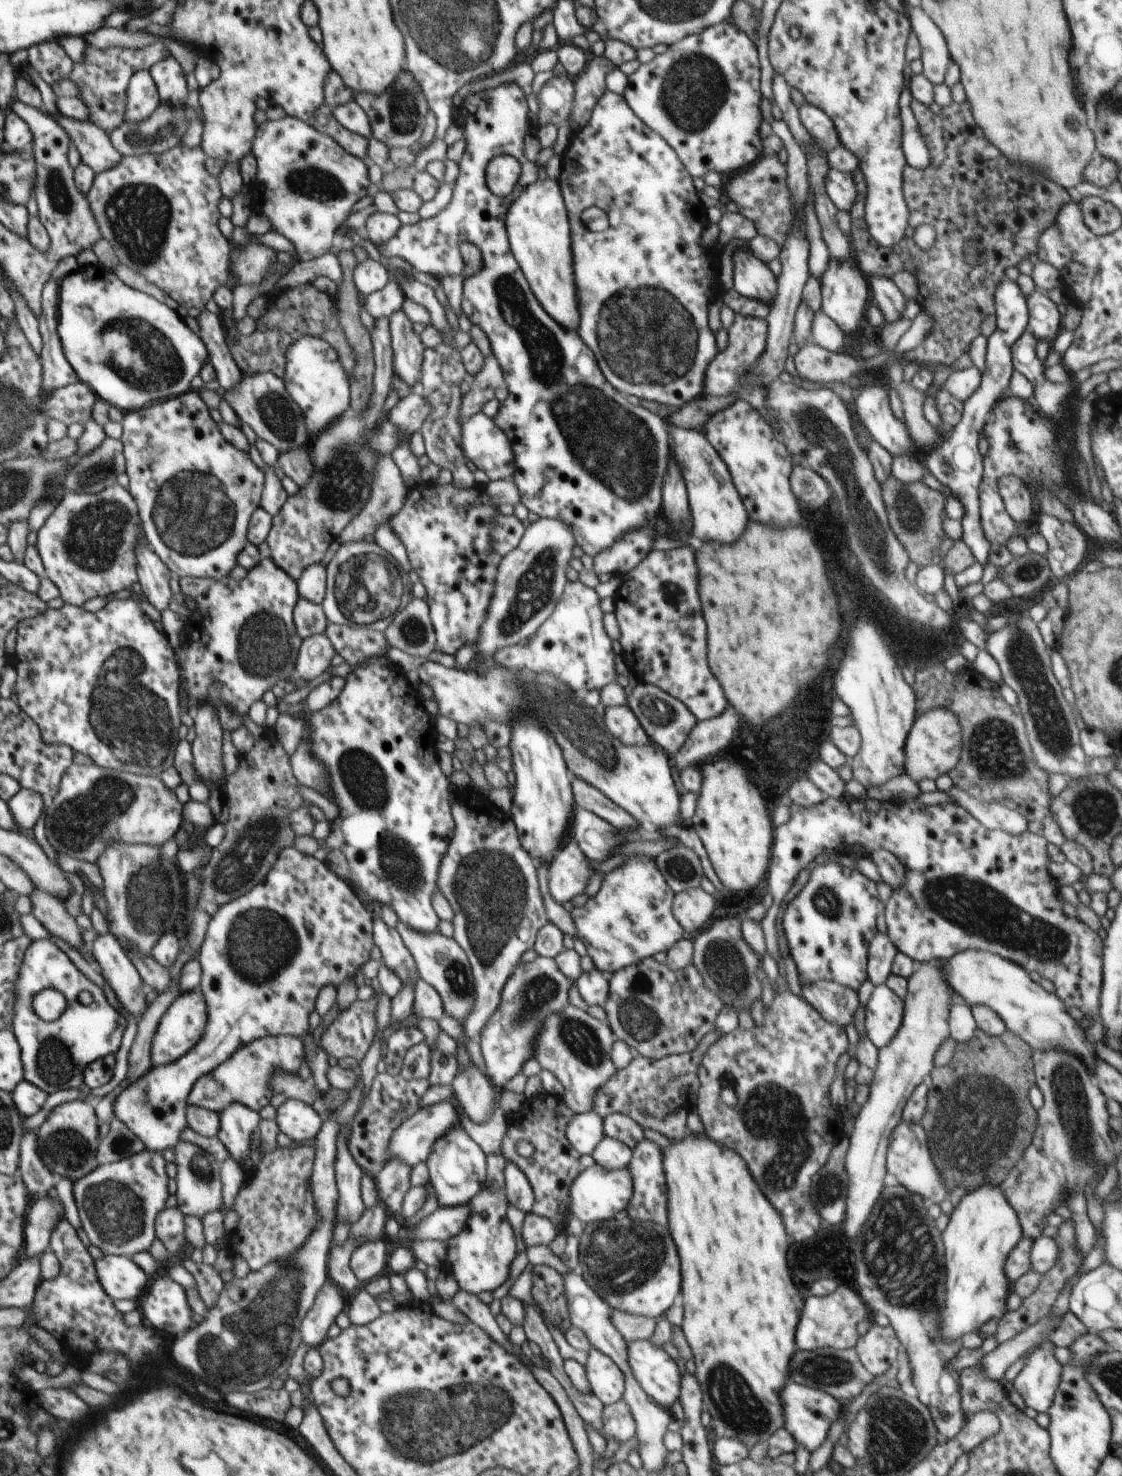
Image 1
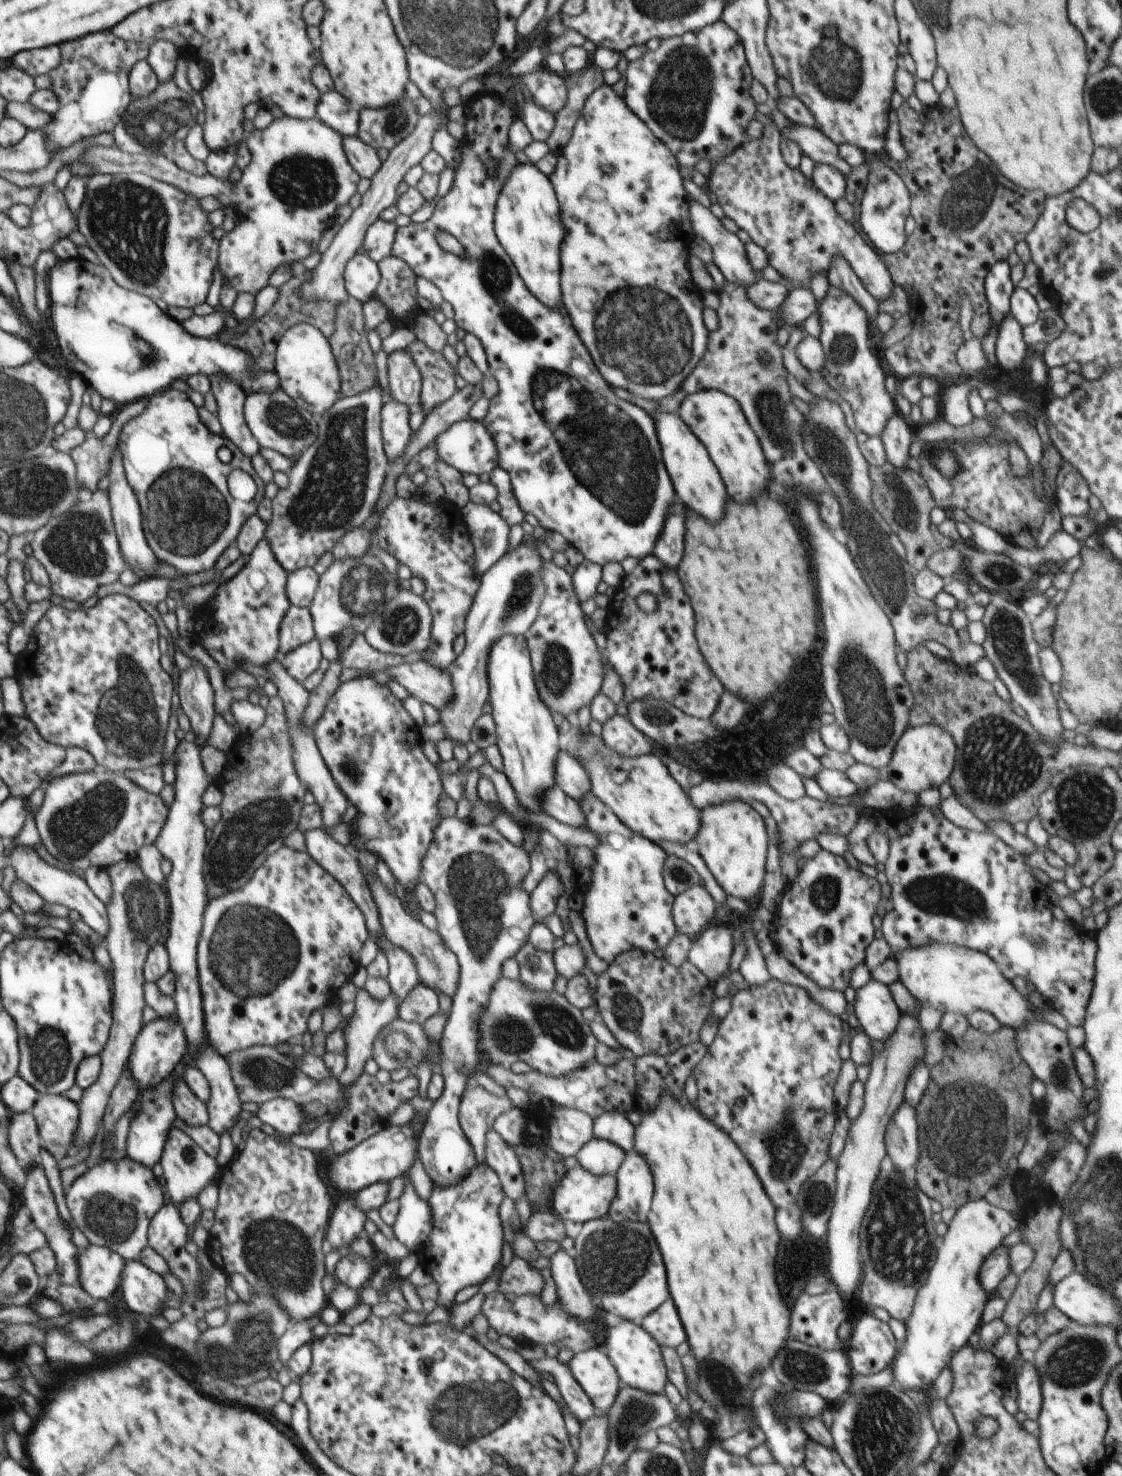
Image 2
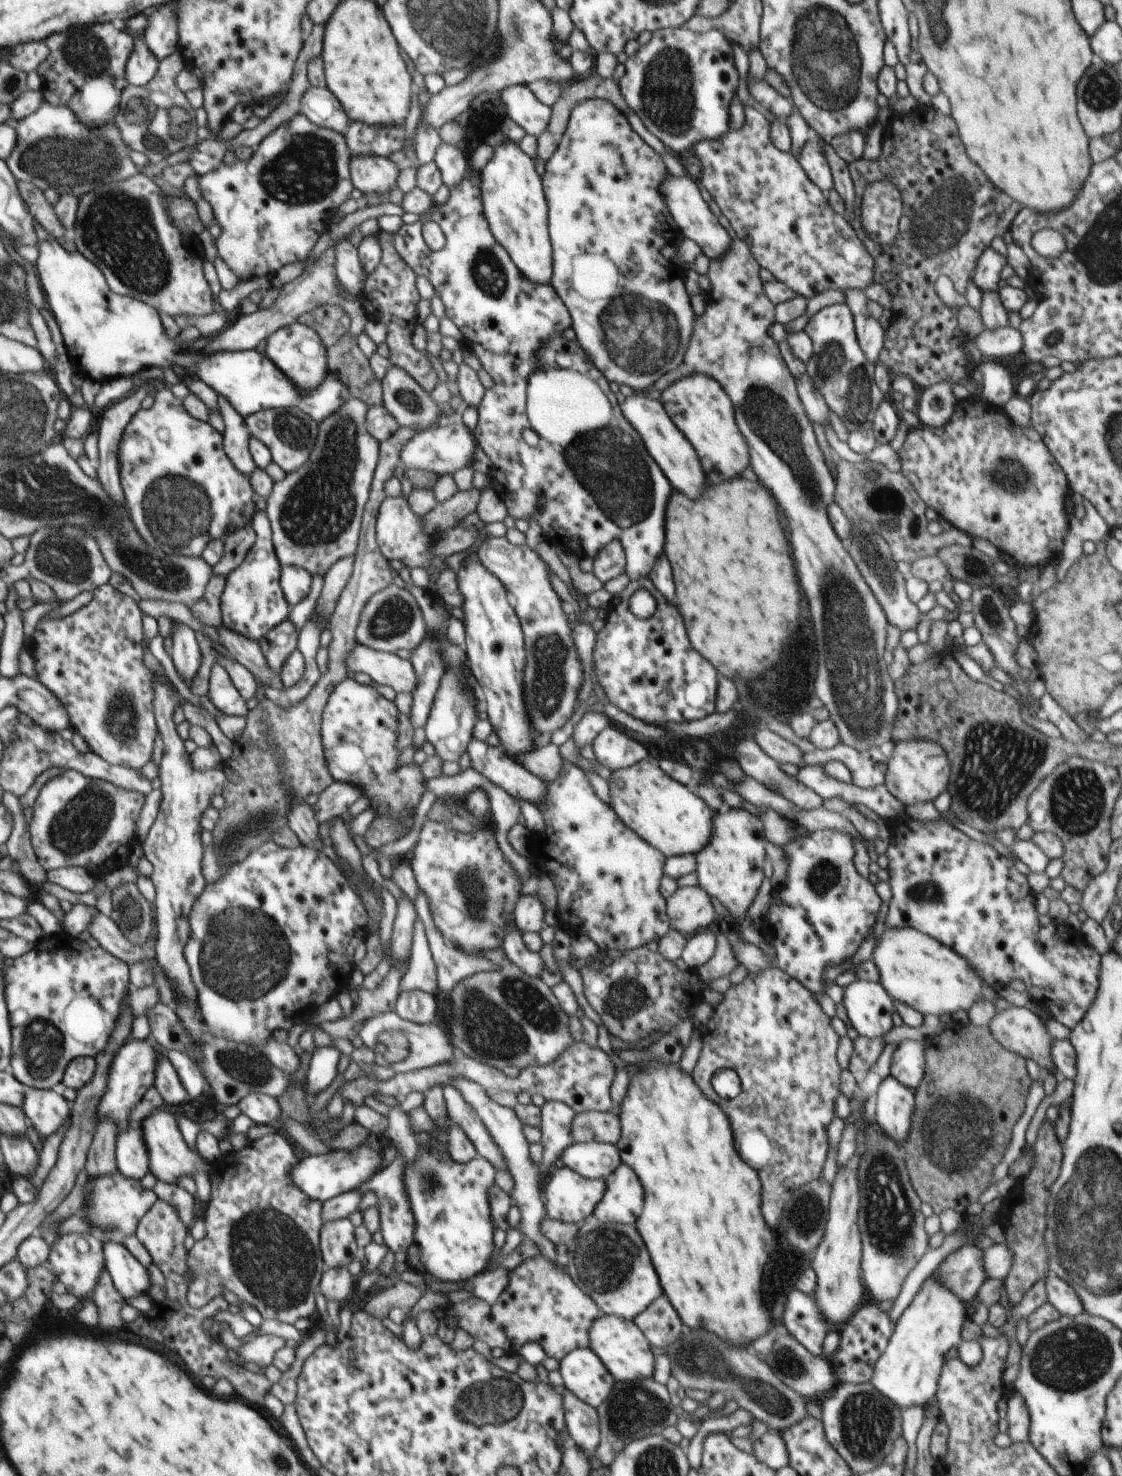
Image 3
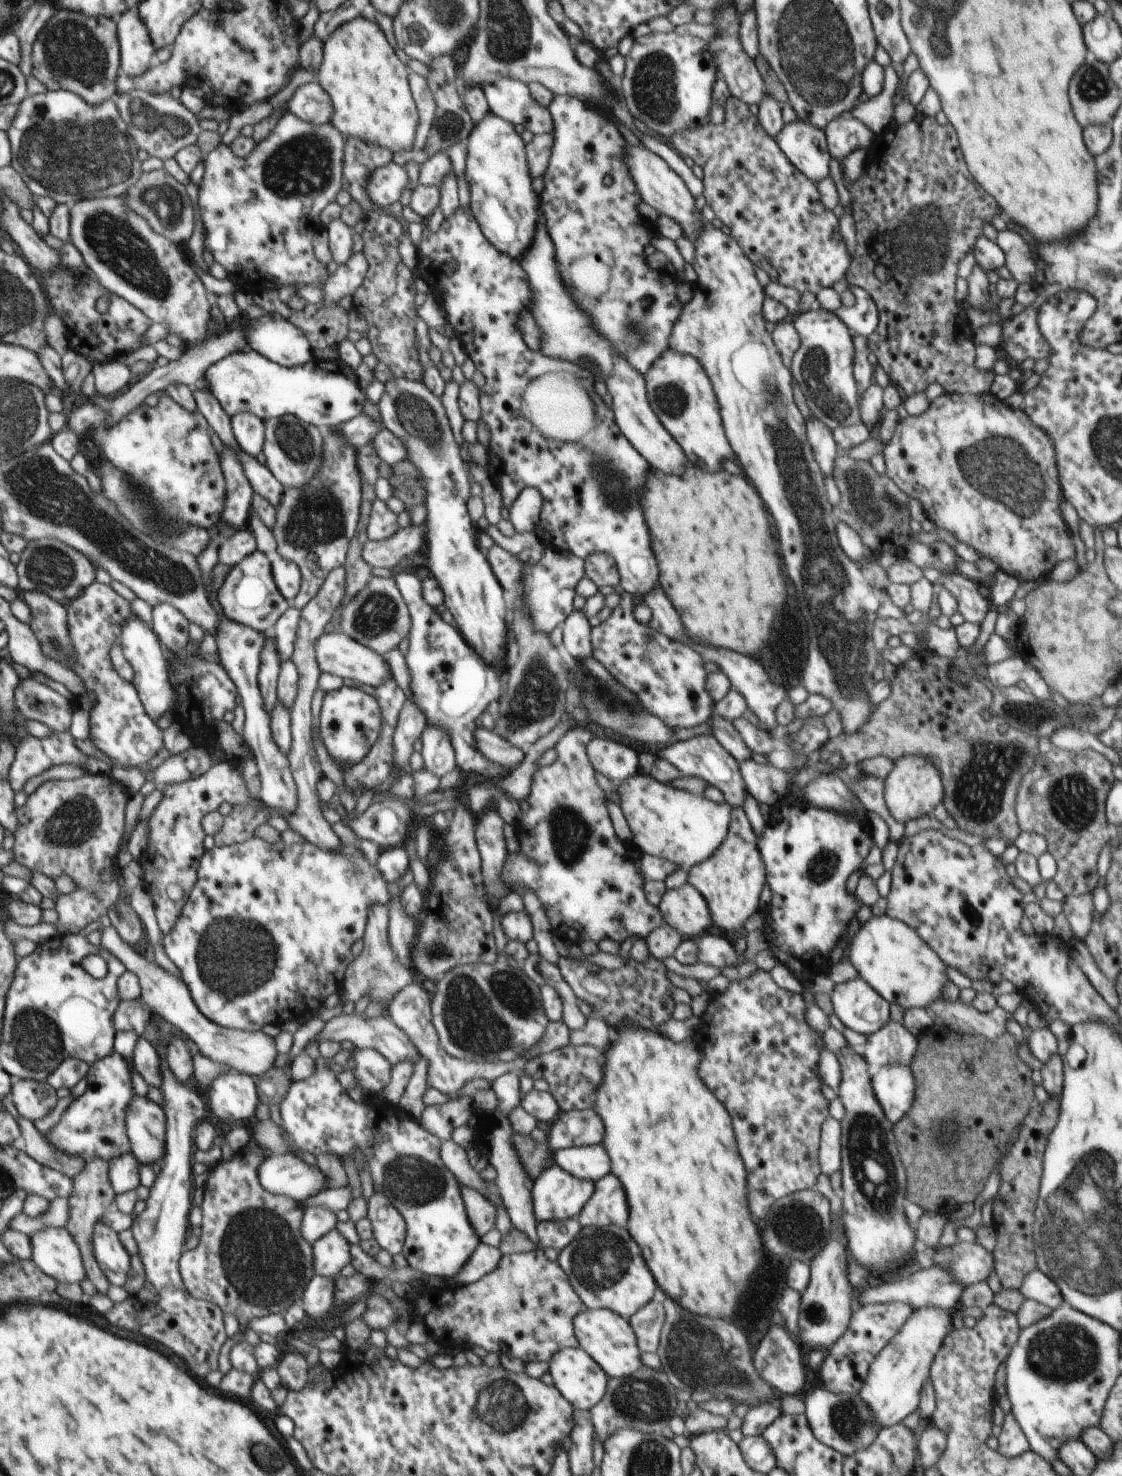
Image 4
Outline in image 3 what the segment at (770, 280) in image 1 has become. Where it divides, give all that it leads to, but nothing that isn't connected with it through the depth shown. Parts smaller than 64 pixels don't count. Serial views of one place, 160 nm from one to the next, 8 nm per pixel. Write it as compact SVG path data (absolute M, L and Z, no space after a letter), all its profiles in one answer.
M669 174L669 177L661 184L661 195L664 197L676 225L679 226L682 237L692 239L696 244L699 244L702 253L710 261L716 261L727 253L731 247L733 236L722 227L718 217L714 216L708 207L708 203L702 199L696 179L688 174L681 178Z

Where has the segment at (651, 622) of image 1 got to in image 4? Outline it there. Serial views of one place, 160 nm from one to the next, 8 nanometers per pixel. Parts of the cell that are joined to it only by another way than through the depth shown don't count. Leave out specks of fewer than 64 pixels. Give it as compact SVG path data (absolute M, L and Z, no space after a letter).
M623 591L619 604L609 610L608 617L600 625L591 628L591 641L593 646L593 657L606 667L606 670L621 685L632 691L640 704L646 711L664 721L670 728L680 726L682 728L692 728L710 722L713 711L713 698L707 691L708 672L704 669L703 656L692 647L680 641L668 638L665 634L657 631L650 625L642 625L634 619L633 610L636 594Z

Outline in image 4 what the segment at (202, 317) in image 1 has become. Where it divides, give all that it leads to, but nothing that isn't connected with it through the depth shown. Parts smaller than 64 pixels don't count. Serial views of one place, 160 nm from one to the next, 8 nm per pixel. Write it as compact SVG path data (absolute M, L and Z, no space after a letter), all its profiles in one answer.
M224 445L219 459L227 490L227 500L220 521L231 524L235 529L240 528L249 521L252 514L253 488L234 449Z

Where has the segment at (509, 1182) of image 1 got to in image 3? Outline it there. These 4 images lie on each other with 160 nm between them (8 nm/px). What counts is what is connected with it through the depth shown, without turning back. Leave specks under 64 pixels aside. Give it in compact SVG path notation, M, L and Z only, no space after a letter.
M450 1084L444 1086L443 1095L447 1106L448 1118L464 1130L464 1133L475 1147L478 1157L488 1160L496 1170L507 1170L507 1163L503 1153L497 1147L496 1142L489 1136L488 1130L484 1127L482 1119L476 1114L476 1111L461 1097L456 1088Z

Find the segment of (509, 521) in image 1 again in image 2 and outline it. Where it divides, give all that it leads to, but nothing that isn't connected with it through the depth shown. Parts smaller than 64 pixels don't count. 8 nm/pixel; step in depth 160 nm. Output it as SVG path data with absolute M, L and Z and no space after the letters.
M468 502L460 511L474 544L474 570L482 576L505 556L510 538L510 524L488 505Z

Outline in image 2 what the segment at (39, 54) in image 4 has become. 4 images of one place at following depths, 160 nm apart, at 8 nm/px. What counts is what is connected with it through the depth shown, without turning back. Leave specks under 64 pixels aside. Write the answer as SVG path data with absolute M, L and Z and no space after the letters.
M111 30L82 36L62 45L63 63L48 72L53 84L50 90L58 96L60 108L52 122L45 128L48 132L48 148L64 151L83 138L92 138L102 133L112 133L122 121L128 104L132 102L128 88L128 72L138 60L148 59L149 45L122 40Z

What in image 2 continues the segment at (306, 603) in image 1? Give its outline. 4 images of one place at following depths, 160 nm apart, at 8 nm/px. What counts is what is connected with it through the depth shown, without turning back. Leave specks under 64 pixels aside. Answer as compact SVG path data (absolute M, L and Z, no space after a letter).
M290 606L278 632L278 656L295 650L298 646L311 642L314 639L314 626L309 608Z

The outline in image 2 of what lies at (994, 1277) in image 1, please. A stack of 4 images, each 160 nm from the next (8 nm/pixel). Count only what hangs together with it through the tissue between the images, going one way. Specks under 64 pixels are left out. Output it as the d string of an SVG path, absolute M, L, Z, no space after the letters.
M985 1198L970 1201L957 1210L948 1224L948 1232L936 1252L936 1262L924 1288L916 1294L910 1316L906 1318L906 1342L897 1346L892 1358L892 1385L900 1390L925 1391L932 1385L952 1356L968 1343L982 1324L982 1312L989 1294L980 1284L980 1266L1002 1245L1002 1240L1018 1228L1019 1221Z

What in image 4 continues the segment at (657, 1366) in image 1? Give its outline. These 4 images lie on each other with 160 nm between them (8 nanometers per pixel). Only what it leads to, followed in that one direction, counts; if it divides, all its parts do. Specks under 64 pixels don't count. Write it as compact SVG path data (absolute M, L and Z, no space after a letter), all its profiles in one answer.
M586 1309L573 1320L579 1347L583 1348L604 1369L608 1377L622 1379L630 1376L644 1366L640 1359L642 1353L637 1345L637 1336L632 1325L623 1316L608 1309Z

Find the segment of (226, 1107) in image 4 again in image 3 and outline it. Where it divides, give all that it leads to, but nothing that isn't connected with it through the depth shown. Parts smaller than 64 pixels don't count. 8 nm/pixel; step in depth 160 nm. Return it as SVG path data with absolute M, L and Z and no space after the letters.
M248 1093L248 1096L245 1096L238 1106L241 1112L256 1125L267 1125L268 1122L276 1122L284 1116L278 1099L267 1094Z

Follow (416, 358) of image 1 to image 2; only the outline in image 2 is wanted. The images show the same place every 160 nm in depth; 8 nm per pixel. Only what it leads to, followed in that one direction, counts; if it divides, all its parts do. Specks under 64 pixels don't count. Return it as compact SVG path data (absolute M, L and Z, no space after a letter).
M406 349L392 352L388 356L387 374L392 401L400 402L409 409L414 404L421 404L421 374L410 352Z

